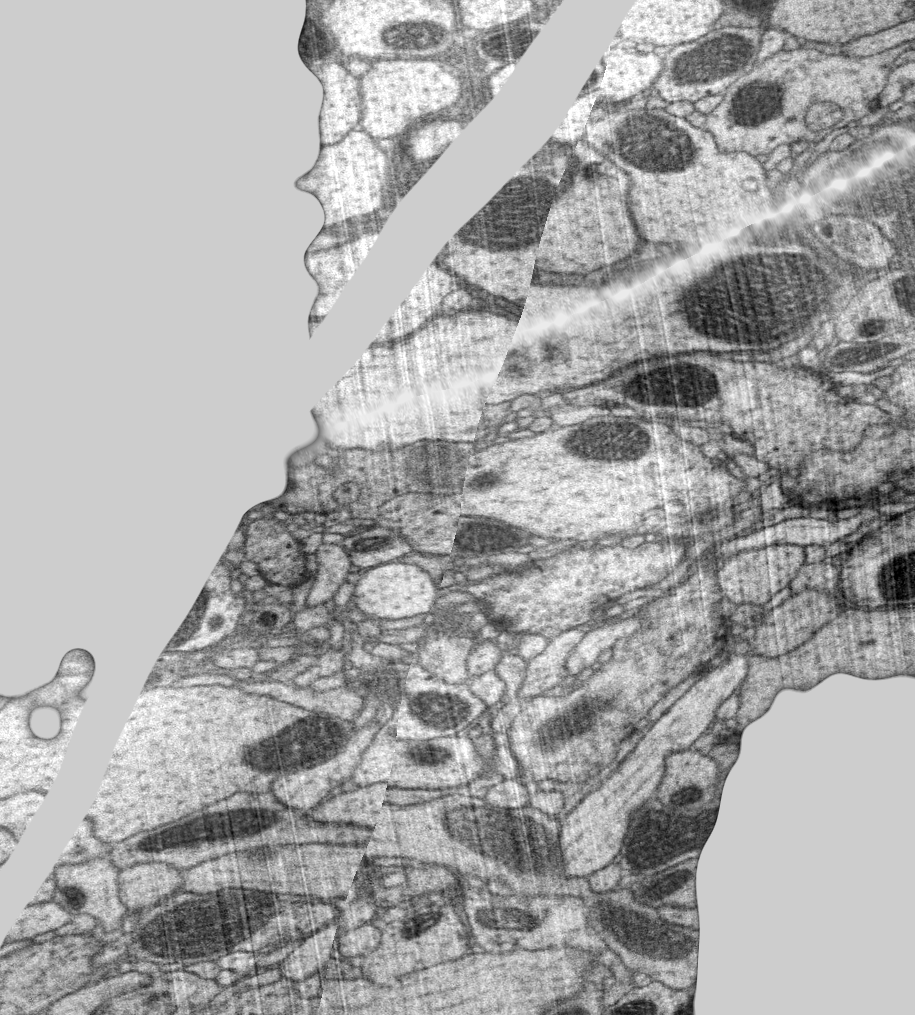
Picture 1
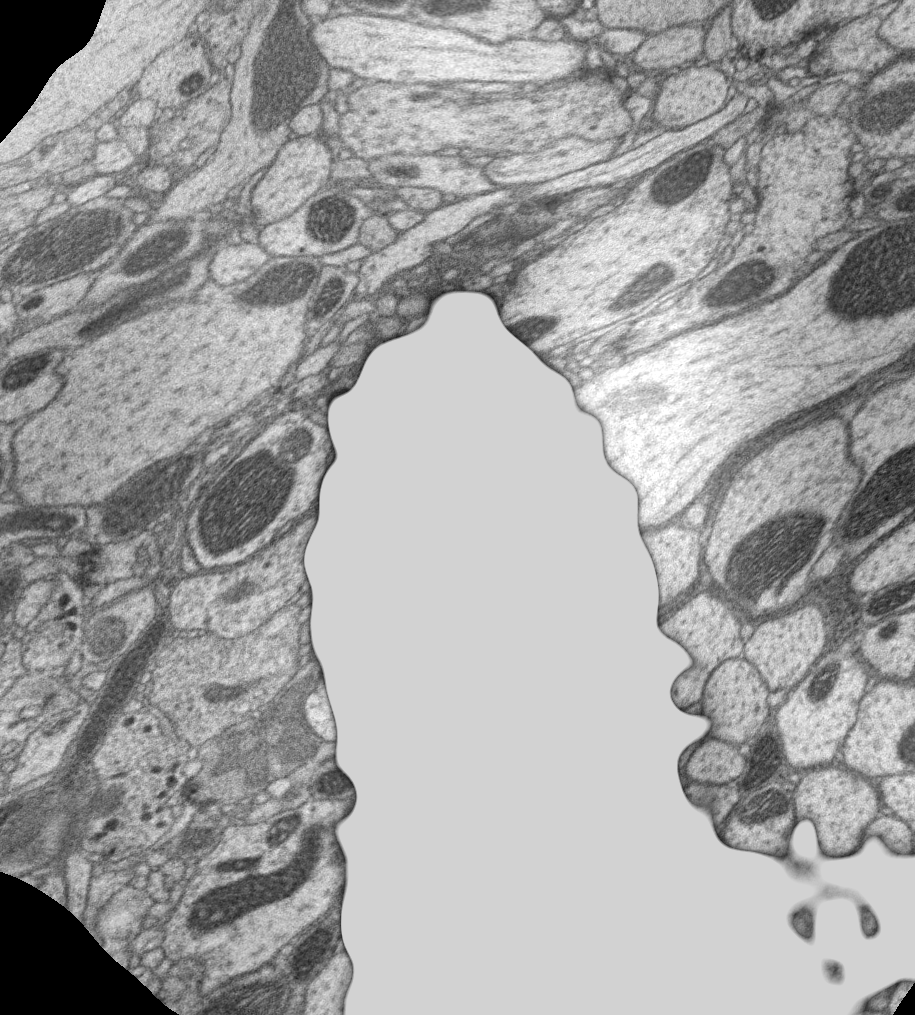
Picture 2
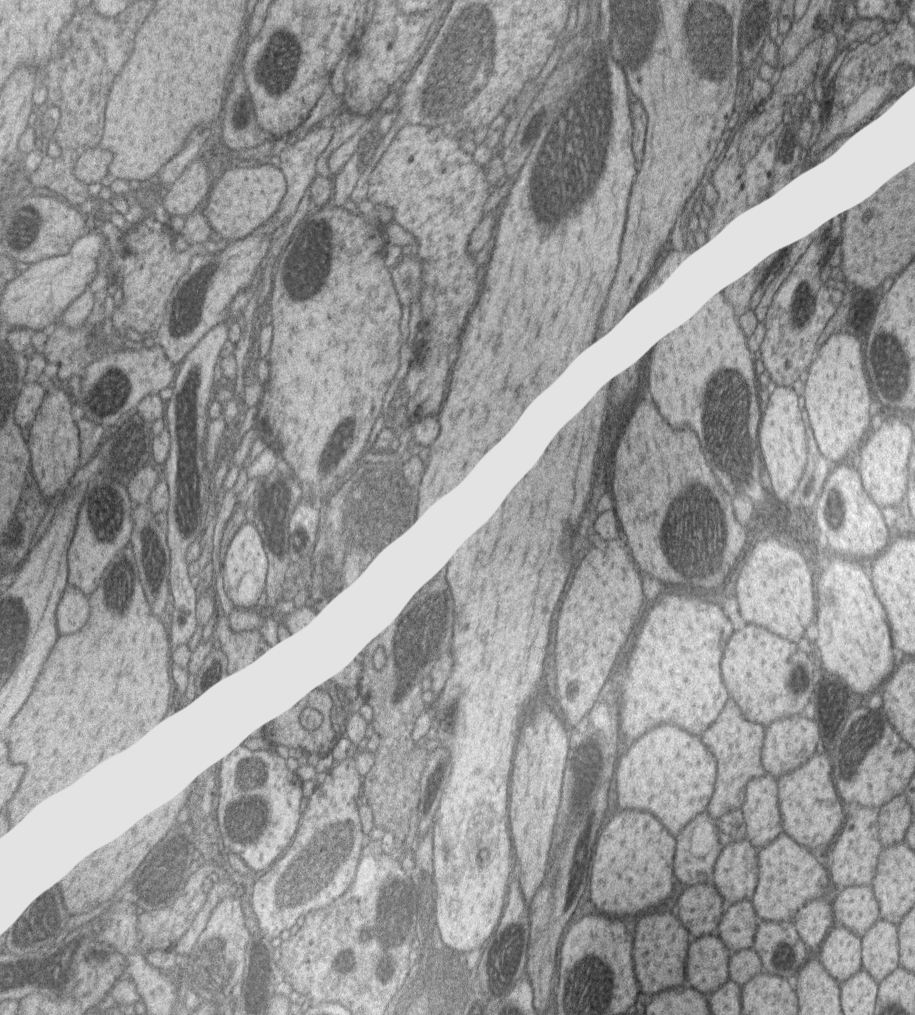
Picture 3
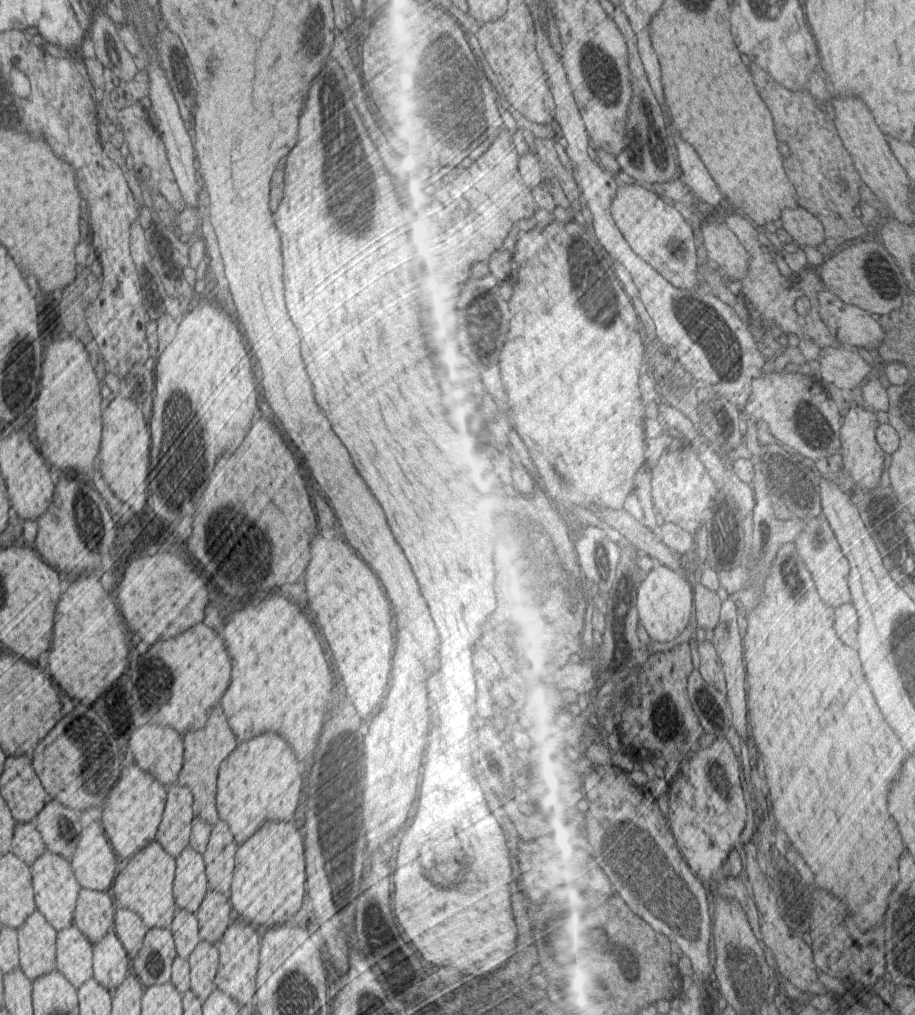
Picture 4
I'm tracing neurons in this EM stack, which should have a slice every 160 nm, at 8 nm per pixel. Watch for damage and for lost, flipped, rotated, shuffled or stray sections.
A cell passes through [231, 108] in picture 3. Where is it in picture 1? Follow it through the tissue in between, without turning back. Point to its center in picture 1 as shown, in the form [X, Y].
[823, 577]

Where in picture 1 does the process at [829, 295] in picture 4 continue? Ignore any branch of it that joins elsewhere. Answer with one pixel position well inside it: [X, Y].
[591, 836]

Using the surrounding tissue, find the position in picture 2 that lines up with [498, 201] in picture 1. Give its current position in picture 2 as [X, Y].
[782, 556]

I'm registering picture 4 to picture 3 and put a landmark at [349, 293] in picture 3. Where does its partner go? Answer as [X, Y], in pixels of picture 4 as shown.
[548, 327]

